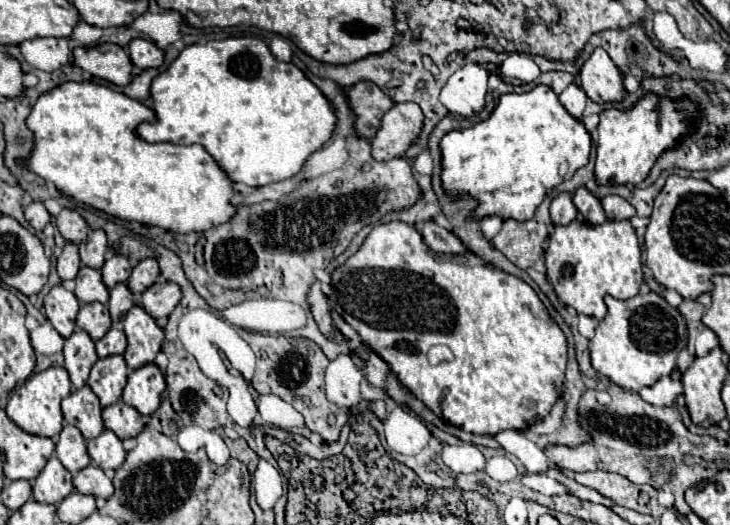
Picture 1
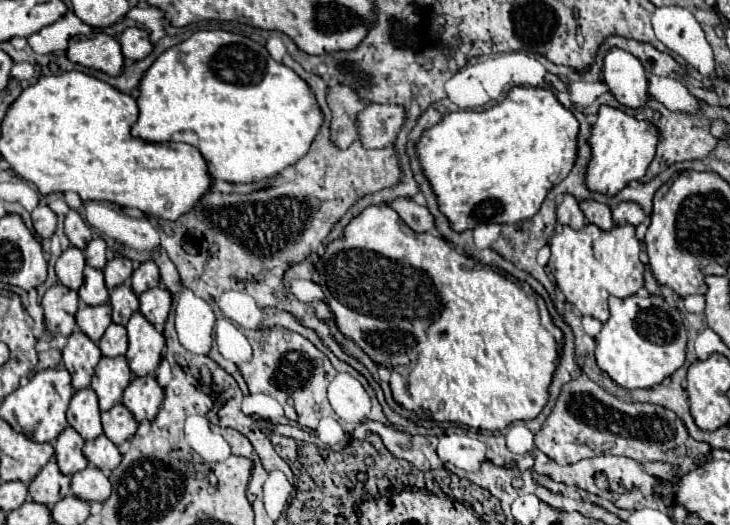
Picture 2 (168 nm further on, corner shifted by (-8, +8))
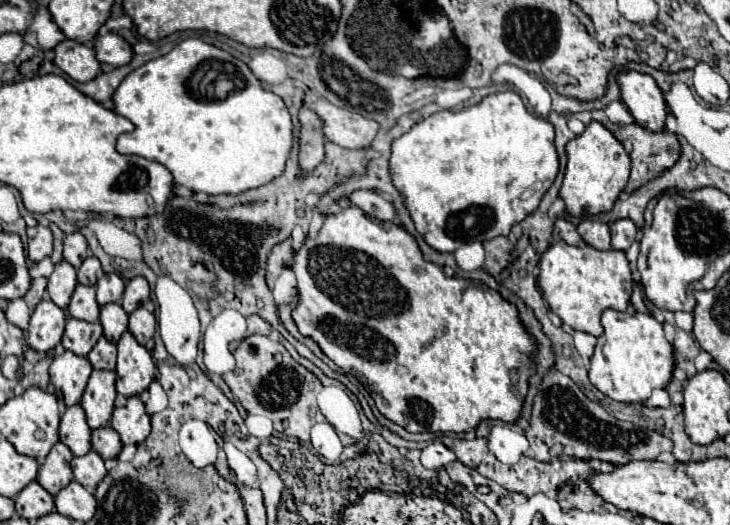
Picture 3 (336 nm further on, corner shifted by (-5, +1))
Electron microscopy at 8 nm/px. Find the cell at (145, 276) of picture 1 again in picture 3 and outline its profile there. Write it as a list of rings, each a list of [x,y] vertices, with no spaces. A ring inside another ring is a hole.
[[[134,277],[126,285],[126,291],[124,291],[124,297],[122,297],[122,307],[128,313],[132,313],[140,305],[148,303],[148,299],[150,299],[150,285],[148,285],[146,277]]]

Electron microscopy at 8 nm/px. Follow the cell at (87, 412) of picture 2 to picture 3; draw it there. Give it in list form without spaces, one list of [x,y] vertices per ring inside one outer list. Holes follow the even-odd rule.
[[[80,405],[66,407],[58,433],[60,433],[60,441],[66,443],[74,455],[84,455],[86,451],[92,449],[90,443],[92,429],[88,427],[86,413],[82,411]]]

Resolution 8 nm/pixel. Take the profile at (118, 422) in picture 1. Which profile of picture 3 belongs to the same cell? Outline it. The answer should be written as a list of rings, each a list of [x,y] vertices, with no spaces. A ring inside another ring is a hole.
[[[98,427],[92,431],[92,447],[104,459],[110,459],[122,451],[122,441],[120,441],[120,435],[112,427]]]

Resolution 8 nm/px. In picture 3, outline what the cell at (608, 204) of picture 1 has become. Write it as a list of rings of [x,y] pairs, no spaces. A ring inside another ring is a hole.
[[[618,219],[610,225],[612,231],[612,247],[626,251],[636,239],[636,225],[632,219]]]

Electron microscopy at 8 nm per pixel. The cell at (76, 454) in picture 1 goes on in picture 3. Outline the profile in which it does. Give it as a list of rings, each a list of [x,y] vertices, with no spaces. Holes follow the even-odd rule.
[[[58,441],[52,447],[52,451],[46,455],[44,469],[40,467],[36,479],[52,495],[56,495],[60,489],[64,489],[72,481],[72,477],[74,477],[72,471],[70,471],[70,459],[72,457],[74,457],[72,451],[62,441]]]

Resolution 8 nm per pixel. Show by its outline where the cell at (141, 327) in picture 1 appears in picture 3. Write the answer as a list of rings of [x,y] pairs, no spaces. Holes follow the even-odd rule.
[[[126,331],[118,341],[116,391],[124,397],[140,395],[156,377],[156,361],[152,353]]]

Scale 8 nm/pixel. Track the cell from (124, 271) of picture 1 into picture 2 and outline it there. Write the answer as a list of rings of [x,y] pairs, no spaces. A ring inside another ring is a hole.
[[[119,256],[119,258],[109,260],[109,262],[105,264],[105,268],[103,268],[107,290],[113,290],[115,286],[127,284],[129,278],[131,278],[131,272],[133,272],[133,266],[131,266],[131,260],[129,260],[129,258]]]

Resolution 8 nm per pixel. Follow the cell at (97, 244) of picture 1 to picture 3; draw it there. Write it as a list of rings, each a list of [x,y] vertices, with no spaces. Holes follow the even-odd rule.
[[[86,257],[78,269],[78,281],[82,285],[96,285],[100,273],[100,261],[96,257]]]

